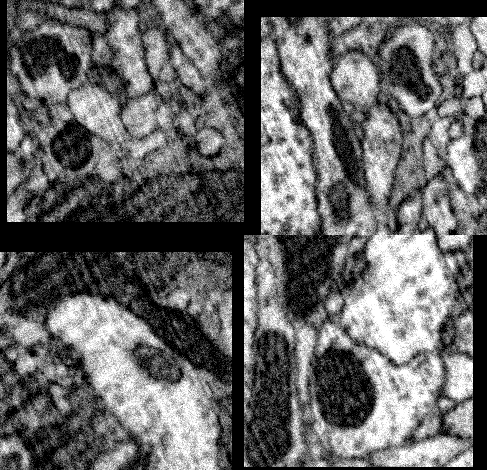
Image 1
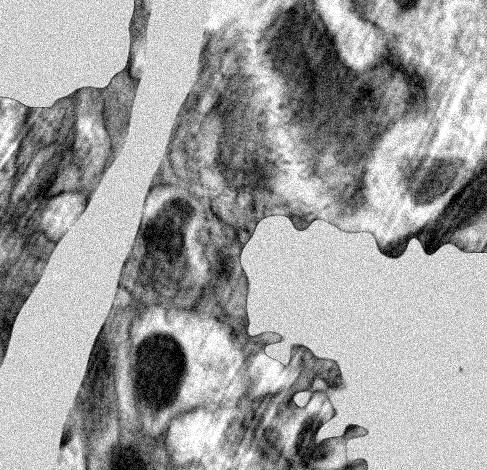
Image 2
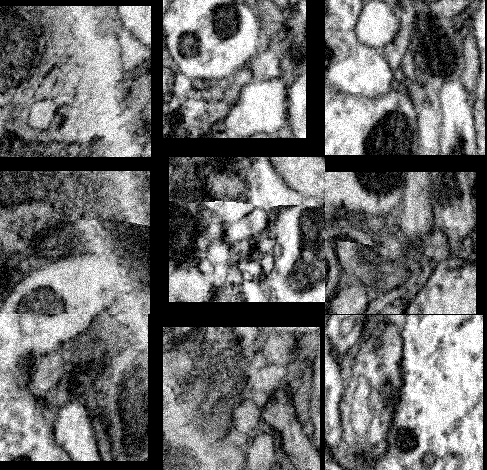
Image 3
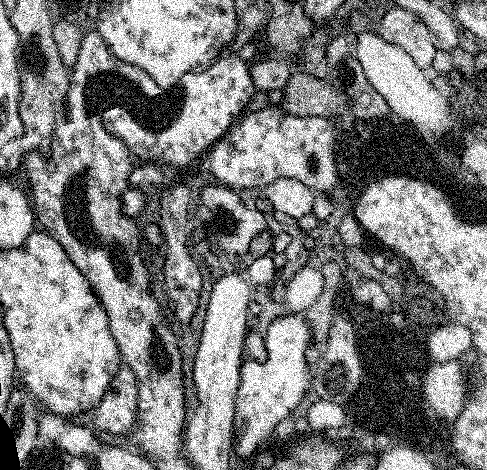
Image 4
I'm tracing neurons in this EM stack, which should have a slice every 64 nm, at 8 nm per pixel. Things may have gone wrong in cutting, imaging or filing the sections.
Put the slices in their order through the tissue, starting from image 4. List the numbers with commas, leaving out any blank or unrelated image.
4, 1, 2, 3

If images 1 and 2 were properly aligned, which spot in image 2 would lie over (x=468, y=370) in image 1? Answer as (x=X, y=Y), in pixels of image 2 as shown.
(x=282, y=376)

